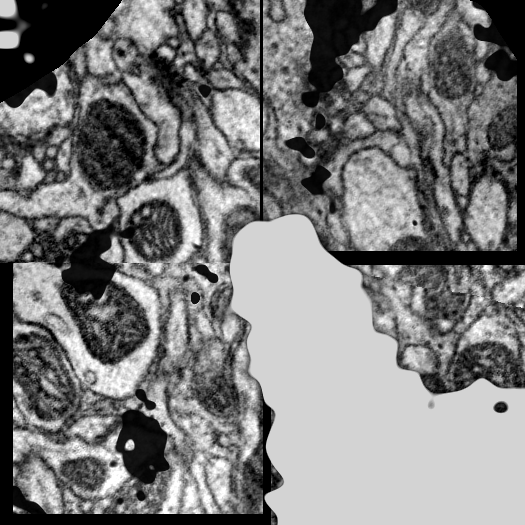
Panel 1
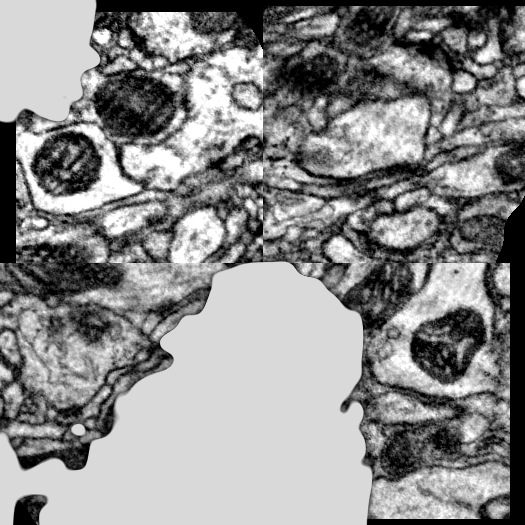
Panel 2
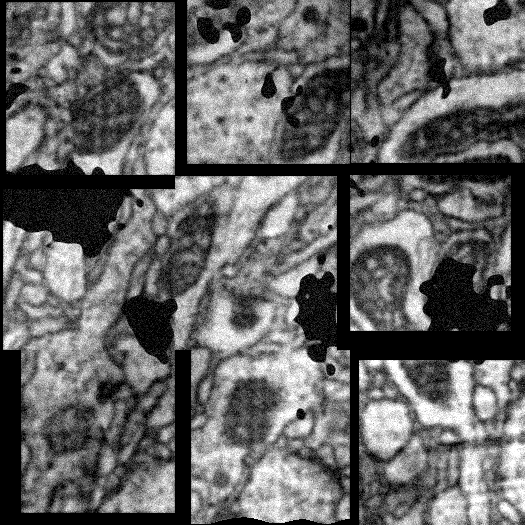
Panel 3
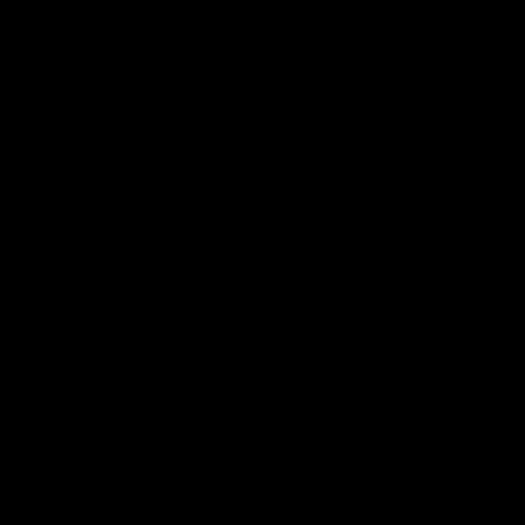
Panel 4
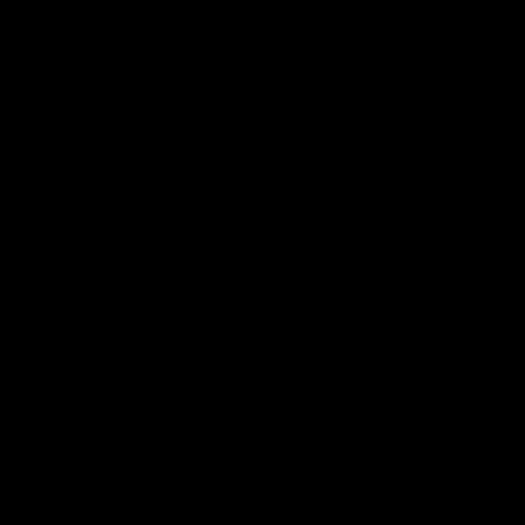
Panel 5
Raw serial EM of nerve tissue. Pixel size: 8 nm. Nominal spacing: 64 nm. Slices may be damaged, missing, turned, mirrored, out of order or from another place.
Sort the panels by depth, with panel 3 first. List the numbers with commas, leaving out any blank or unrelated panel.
3, 1, 2

